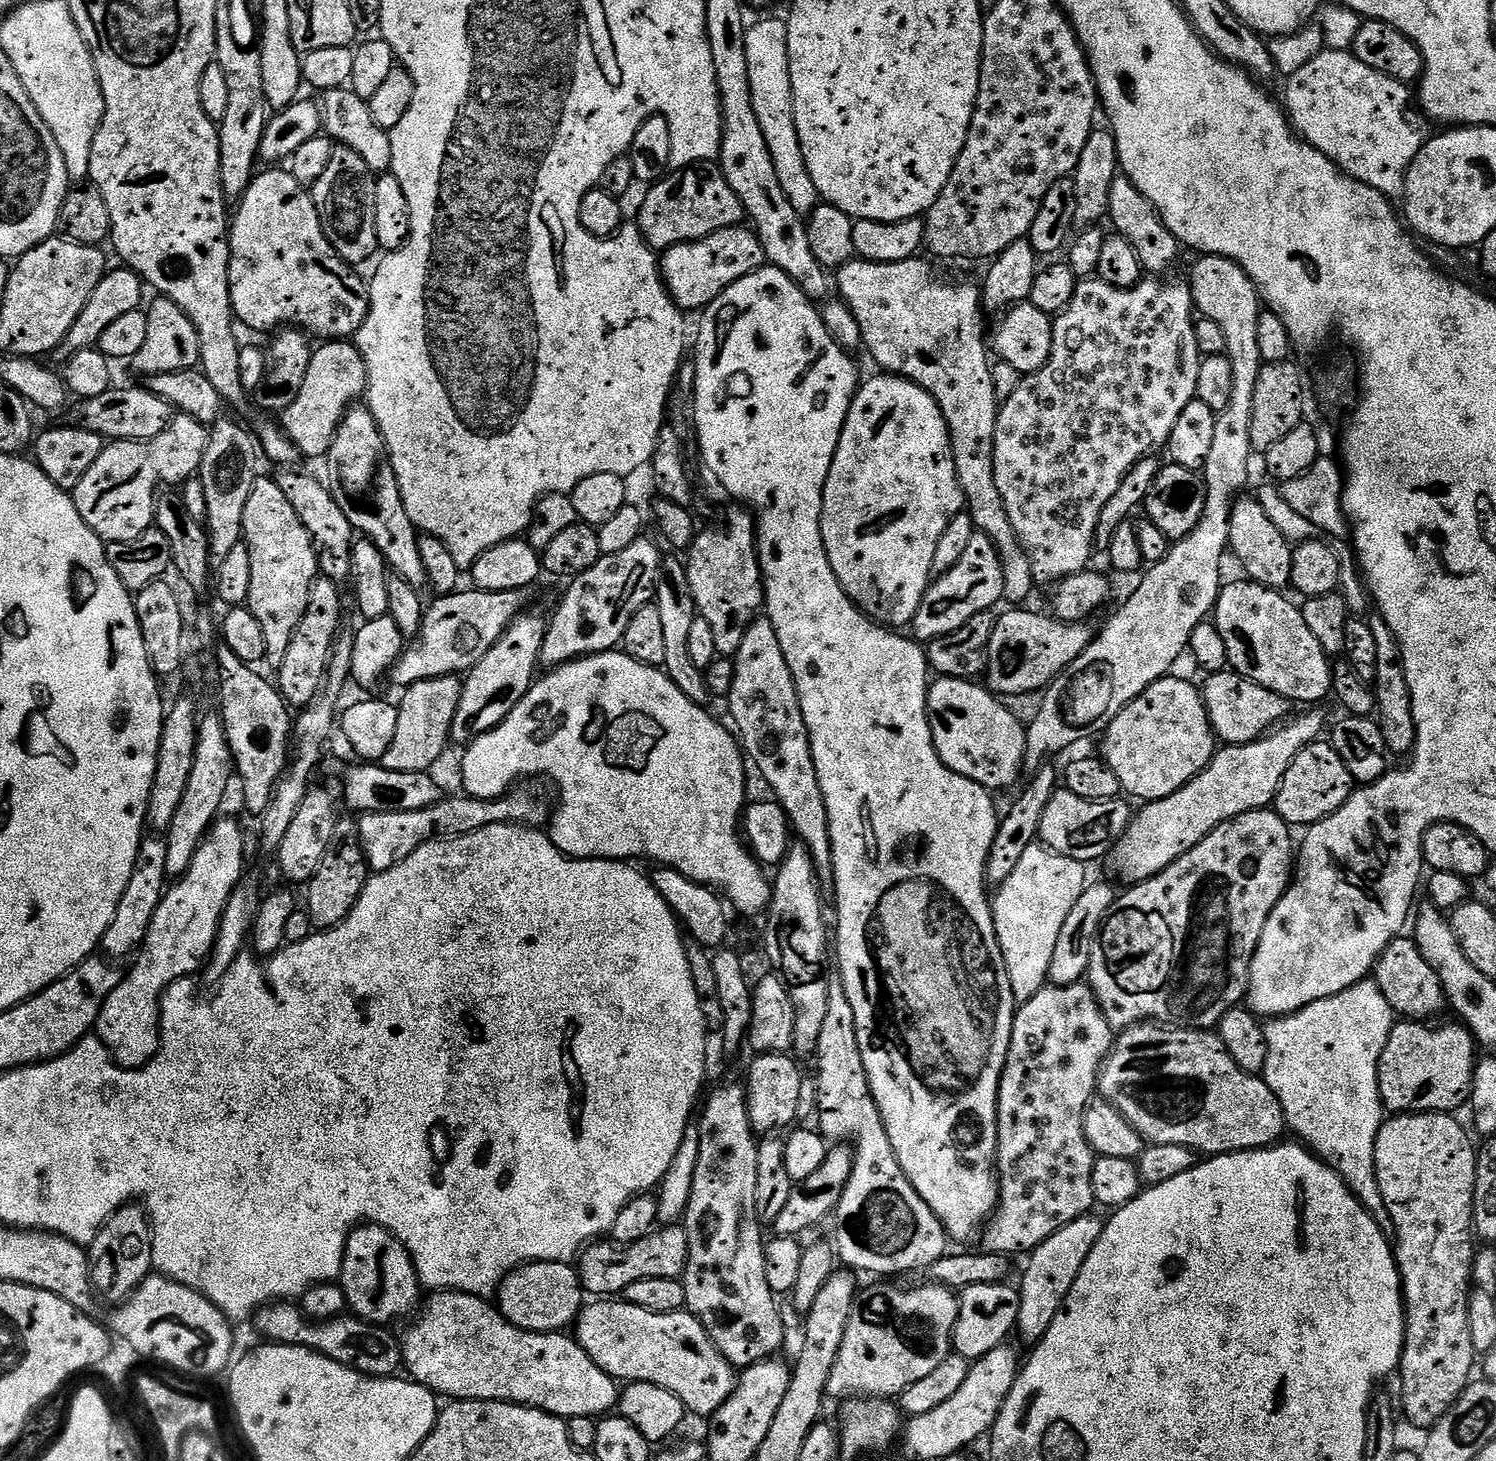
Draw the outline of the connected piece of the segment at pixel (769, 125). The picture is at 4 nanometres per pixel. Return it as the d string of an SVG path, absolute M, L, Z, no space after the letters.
M783 19L760 20L753 28L751 25L747 33L746 58L750 66L754 110L768 143L774 170L778 170L778 182L782 182L782 190L786 190L794 210L811 214L816 205L821 203L821 199L814 186L814 178L810 178L810 170L806 170L806 158L802 158L802 146L798 142L798 130L794 126L787 23Z

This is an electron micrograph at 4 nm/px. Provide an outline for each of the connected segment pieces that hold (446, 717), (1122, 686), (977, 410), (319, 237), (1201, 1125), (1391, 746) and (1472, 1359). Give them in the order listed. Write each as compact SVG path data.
M453 674L442 678L423 680L403 689L401 696L404 697L398 700L398 727L394 729L394 742L390 742L390 748L384 755L383 767L390 770L410 770L411 772L427 772L435 769L434 766L439 762L444 747L449 747L450 744L454 713L458 710L458 698L462 698L461 677Z
M1201 255L1200 260L1192 268L1192 280L1190 279L1190 287L1192 290L1192 303L1195 311L1199 313L1203 319L1215 322L1218 327L1222 329L1222 334L1226 337L1226 355L1230 362L1230 367L1234 370L1234 391L1230 394L1230 406L1226 406L1226 410L1222 410L1216 417L1216 425L1214 426L1214 443L1210 450L1210 455L1206 458L1206 466L1202 470L1202 479L1204 482L1204 509L1202 510L1202 518L1198 522L1198 526L1194 526L1194 530L1190 530L1190 534L1186 534L1186 538L1175 541L1169 547L1166 558L1162 558L1162 562L1151 565L1139 577L1140 585L1132 592L1132 597L1109 618L1104 624L1104 629L1097 631L1093 635L1090 646L1086 646L1086 650L1081 656L1073 662L1061 676L1057 676L1047 688L1043 689L1042 697L1044 701L1040 704L1040 713L1033 718L1032 721L1027 721L1026 731L1024 737L1026 738L1026 746L1024 747L1024 768L1029 773L1034 773L1038 769L1045 767L1049 763L1048 760L1051 756L1056 756L1059 752L1067 750L1071 744L1076 744L1079 740L1084 740L1087 736L1103 733L1104 729L1107 728L1109 722L1116 717L1119 712L1130 702L1134 702L1134 698L1138 698L1143 694L1150 685L1154 682L1161 680L1163 676L1169 675L1173 671L1172 668L1180 660L1180 655L1185 655L1188 652L1188 643L1190 642L1190 634L1194 634L1194 626L1205 623L1213 615L1216 599L1220 596L1220 590L1222 587L1222 579L1220 580L1220 563L1224 560L1224 552L1226 556L1226 549L1228 548L1228 523L1232 517L1232 505L1236 503L1238 497L1241 495L1240 492L1244 488L1244 483L1248 480L1248 459L1254 456L1252 450L1252 443L1250 442L1250 417L1254 411L1254 386L1258 382L1258 374L1262 370L1262 366L1265 364L1262 358L1262 353L1258 350L1258 318L1262 311L1262 301L1260 296L1256 293L1256 287L1250 282L1250 278L1243 270L1240 269L1233 260L1227 260L1225 256L1206 256Z
M853 258L850 263L835 269L834 288L839 299L850 306L854 318L858 318L863 347L868 347L873 362L880 367L877 369L893 376L903 376L904 379L922 386L931 394L934 402L938 402L948 423L958 486L962 486L964 495L964 507L976 530L986 533L992 545L1000 551L1004 600L1012 603L1009 604L1012 606L1024 606L1031 598L1032 591L1038 587L1038 581L1027 554L1018 542L1018 534L1014 534L1014 526L1010 526L1010 518L1006 518L1006 505L1002 503L1002 494L998 494L998 482L994 482L994 430L998 401L994 390L992 364L988 360L990 352L986 347L986 336L980 333L982 288L977 281L975 284L972 280L951 280L920 259L913 258L891 264Z
M272 166L267 170L257 171L253 176L250 186L231 213L228 245L230 302L233 317L241 325L244 323L256 332L269 331L268 333L281 326L291 326L313 337L324 336L320 338L340 342L345 338L355 337L356 331L368 317L369 285L365 277L363 280L356 273L359 271L346 263L334 250L334 246L330 246L330 242L324 237L322 222L318 218L311 191L303 188L295 178L290 178L290 174L283 167Z
M1141 1022L1133 1024L1131 1028L1125 1028L1115 1037L1112 1052L1098 1077L1098 1092L1103 1099L1115 1106L1135 1128L1140 1131L1148 1144L1165 1144L1166 1146L1186 1146L1197 1154L1207 1154L1209 1157L1222 1156L1229 1152L1249 1152L1252 1148L1271 1148L1281 1143L1283 1132L1286 1132L1284 1111L1270 1086L1259 1075L1242 1070L1234 1058L1226 1050L1219 1035L1212 1030L1199 1028L1185 1028L1183 1026L1161 1026L1156 1022Z
M1378 614L1368 620L1370 630L1374 630L1374 642L1378 646L1378 663L1374 665L1374 682L1372 693L1376 696L1374 719L1386 738L1386 746L1393 757L1411 753L1416 747L1416 727L1414 710L1410 698L1410 682L1406 682L1404 663L1400 661L1400 647L1386 622Z
M1411 1111L1393 1115L1385 1119L1384 1125L1378 1130L1374 1146L1378 1190L1382 1190L1382 1202L1390 1214L1396 1269L1400 1272L1400 1287L1404 1293L1404 1353L1400 1356L1398 1369L1400 1400L1404 1403L1402 1416L1421 1430L1437 1424L1452 1409L1456 1399L1473 1379L1472 1367L1478 1364L1468 1313L1473 1260L1478 1251L1477 1245L1472 1245L1478 1148L1475 1143L1472 1145L1471 1138L1464 1133L1463 1126L1456 1118L1446 1112Z

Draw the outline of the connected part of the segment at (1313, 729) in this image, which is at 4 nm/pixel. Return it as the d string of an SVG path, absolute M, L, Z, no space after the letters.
M1304 710L1301 716L1293 715L1275 730L1260 739L1239 746L1224 746L1213 756L1196 777L1186 786L1164 800L1150 800L1135 813L1131 824L1114 846L1116 872L1129 885L1157 876L1182 854L1194 850L1219 824L1238 818L1247 812L1269 807L1275 801L1276 791L1290 770L1290 762L1311 744L1321 739L1324 716L1320 710Z

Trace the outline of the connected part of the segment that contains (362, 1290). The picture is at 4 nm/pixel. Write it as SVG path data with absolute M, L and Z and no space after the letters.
M362 1224L348 1235L338 1283L344 1291L351 1315L377 1326L392 1326L395 1320L400 1320L403 1316L411 1317L422 1300L422 1295L420 1296L422 1285L420 1279L416 1277L416 1267L406 1246L402 1246L398 1238L394 1238L385 1228L377 1224Z

